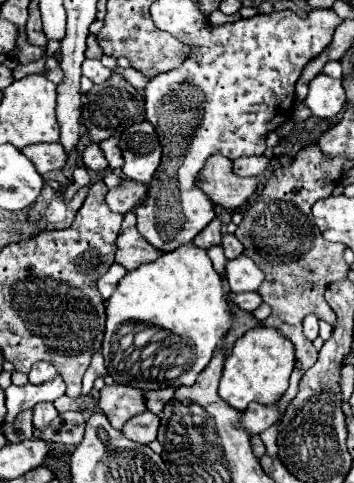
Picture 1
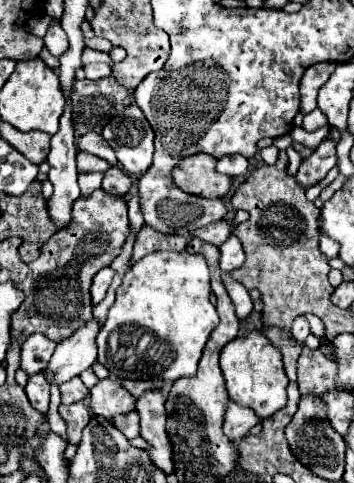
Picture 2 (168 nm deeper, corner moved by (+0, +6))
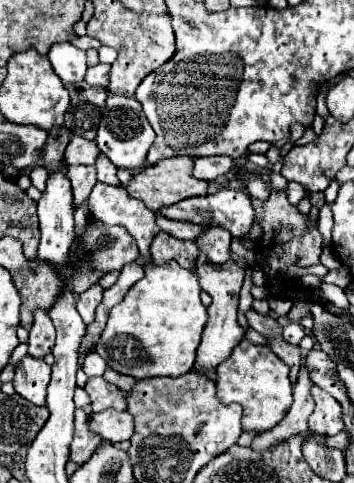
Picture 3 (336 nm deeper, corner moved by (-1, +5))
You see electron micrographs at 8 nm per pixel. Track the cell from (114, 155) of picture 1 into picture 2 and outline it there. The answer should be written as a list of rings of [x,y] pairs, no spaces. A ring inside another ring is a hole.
[[[88,132],[78,140],[78,150],[86,152],[86,154],[94,154],[102,160],[106,160],[110,166],[116,166],[116,156],[114,150],[108,146],[108,142],[104,142],[104,138],[100,138],[98,132]]]

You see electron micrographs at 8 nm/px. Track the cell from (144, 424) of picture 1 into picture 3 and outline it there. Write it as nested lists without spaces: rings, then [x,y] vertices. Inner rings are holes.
[[[105,409],[101,413],[93,413],[89,419],[91,431],[99,433],[103,439],[119,443],[133,437],[133,417],[127,411]]]

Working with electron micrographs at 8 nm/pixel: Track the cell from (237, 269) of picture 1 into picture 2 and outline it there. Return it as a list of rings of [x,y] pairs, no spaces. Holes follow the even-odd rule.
[[[236,236],[228,238],[224,246],[218,246],[218,250],[220,250],[220,270],[222,272],[232,272],[244,264],[244,250]]]

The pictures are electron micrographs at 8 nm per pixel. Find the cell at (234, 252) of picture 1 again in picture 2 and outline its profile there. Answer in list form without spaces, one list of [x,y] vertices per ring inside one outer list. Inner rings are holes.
[[[220,220],[220,222],[216,222],[216,224],[208,224],[208,226],[204,226],[204,228],[194,230],[190,236],[200,238],[200,240],[204,240],[204,242],[210,242],[210,244],[214,244],[214,246],[220,246],[220,244],[224,244],[224,242],[228,240],[228,236],[230,236],[230,224],[228,224],[226,220]]]

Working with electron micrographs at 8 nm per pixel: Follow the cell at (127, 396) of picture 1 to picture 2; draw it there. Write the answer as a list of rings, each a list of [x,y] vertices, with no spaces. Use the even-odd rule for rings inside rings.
[[[106,378],[90,388],[90,408],[94,416],[112,418],[116,414],[128,414],[134,410],[134,404],[136,398],[120,386],[120,380]]]

